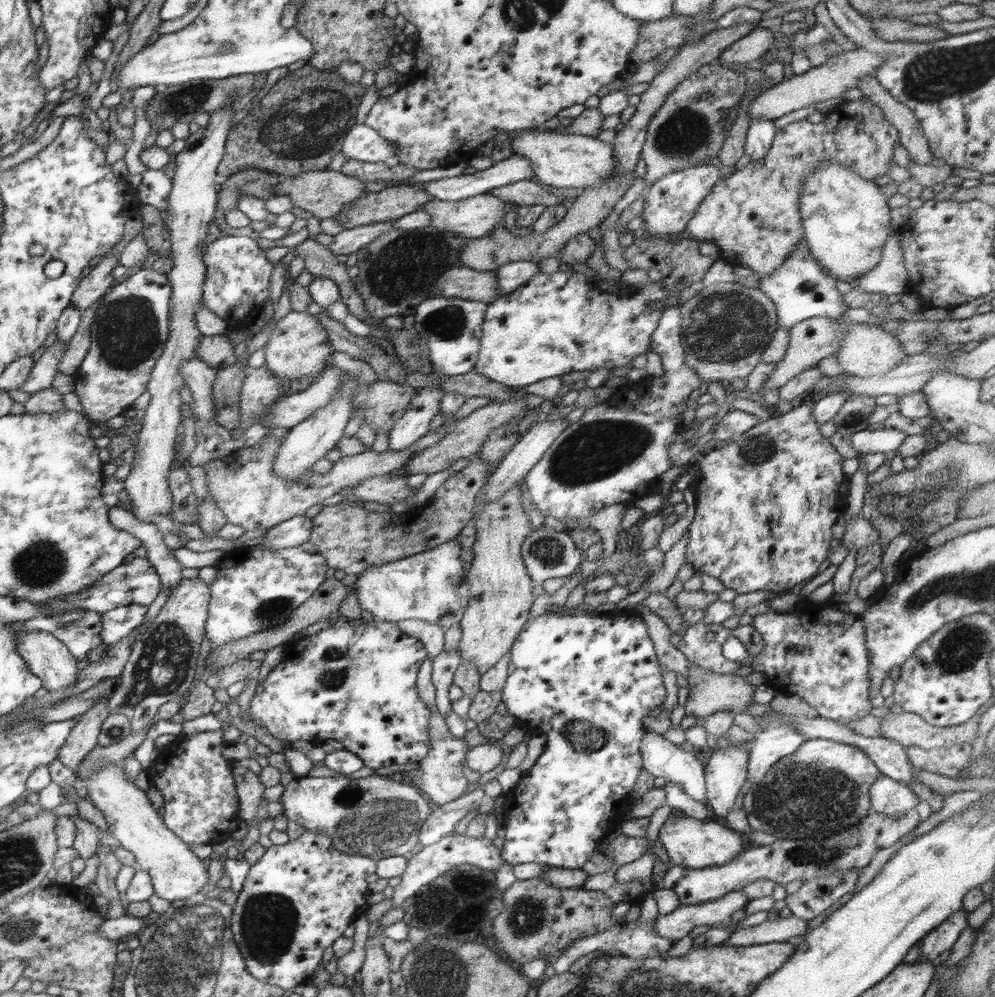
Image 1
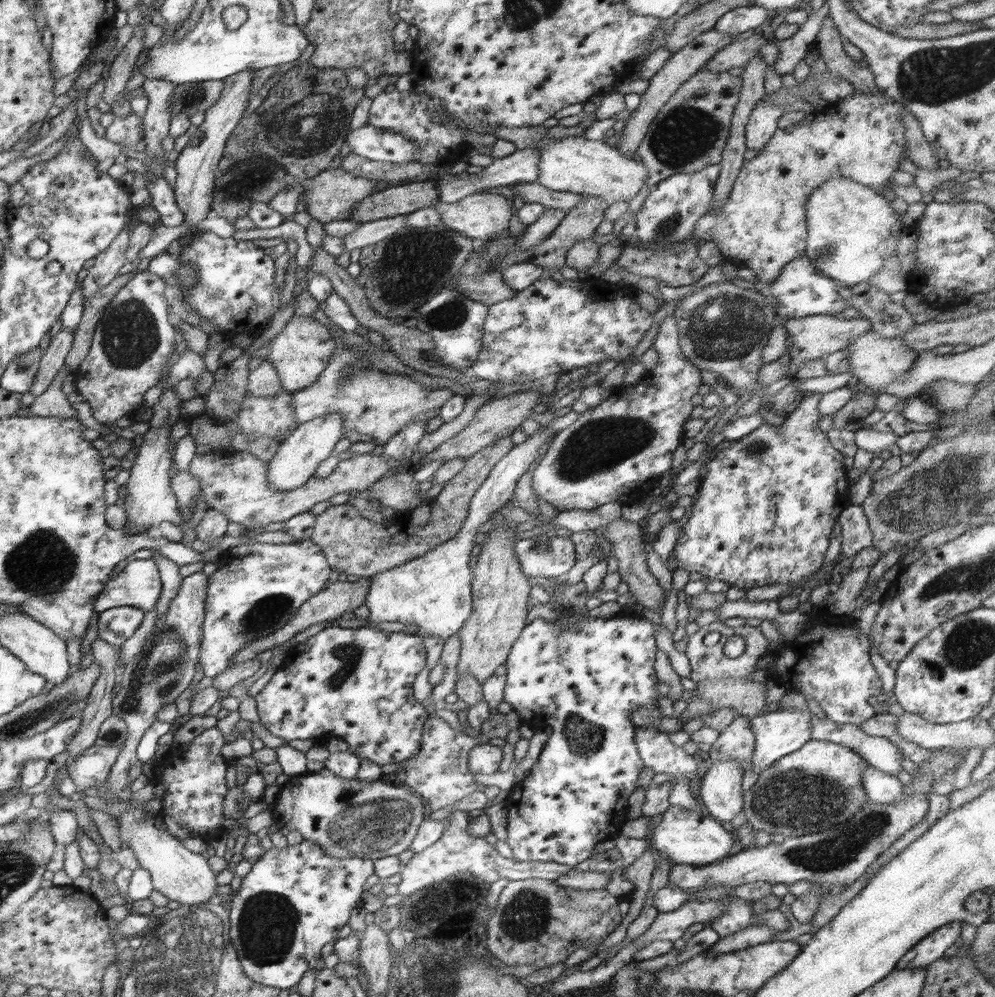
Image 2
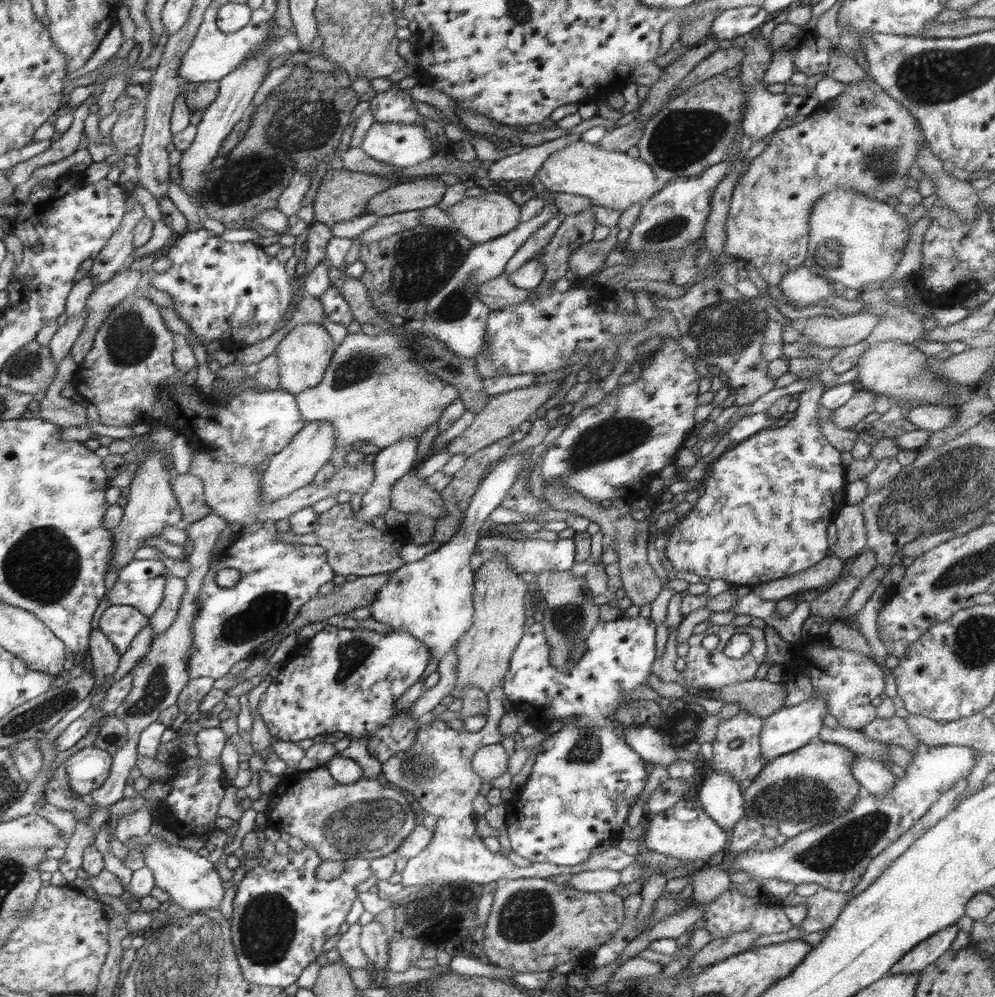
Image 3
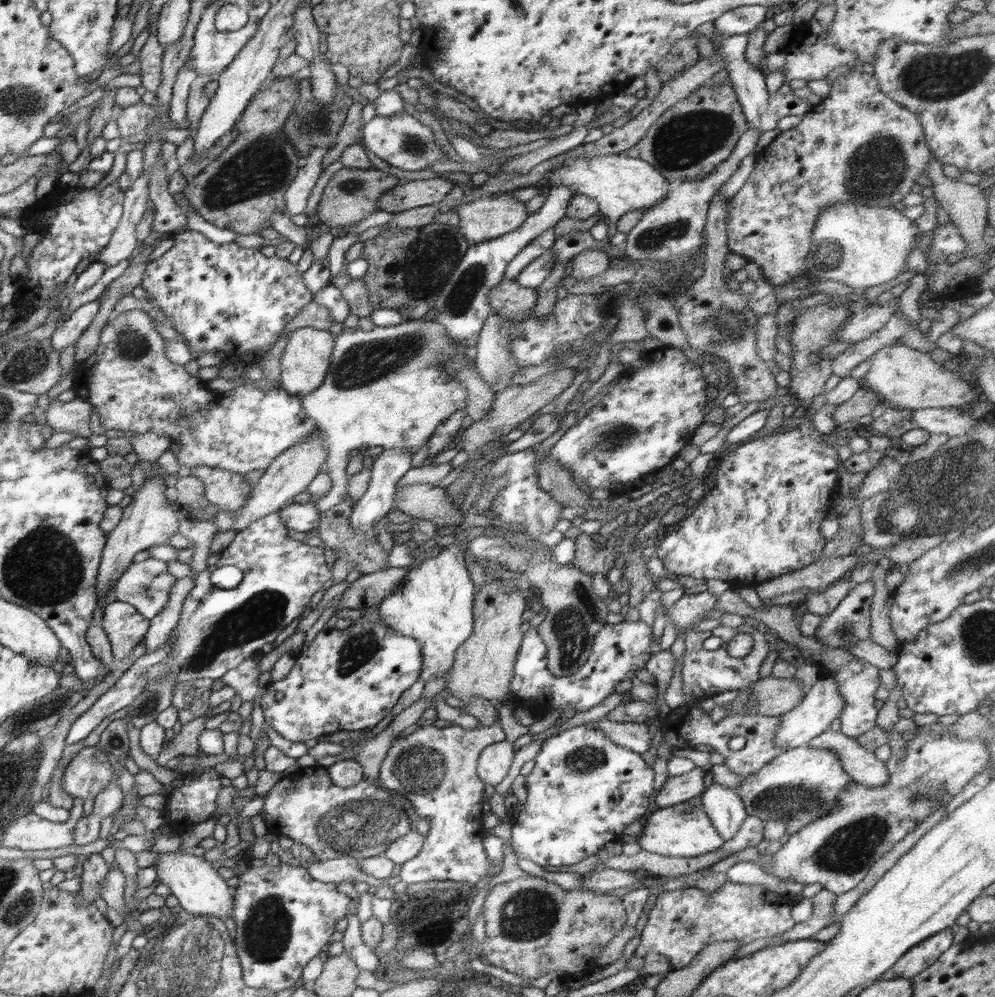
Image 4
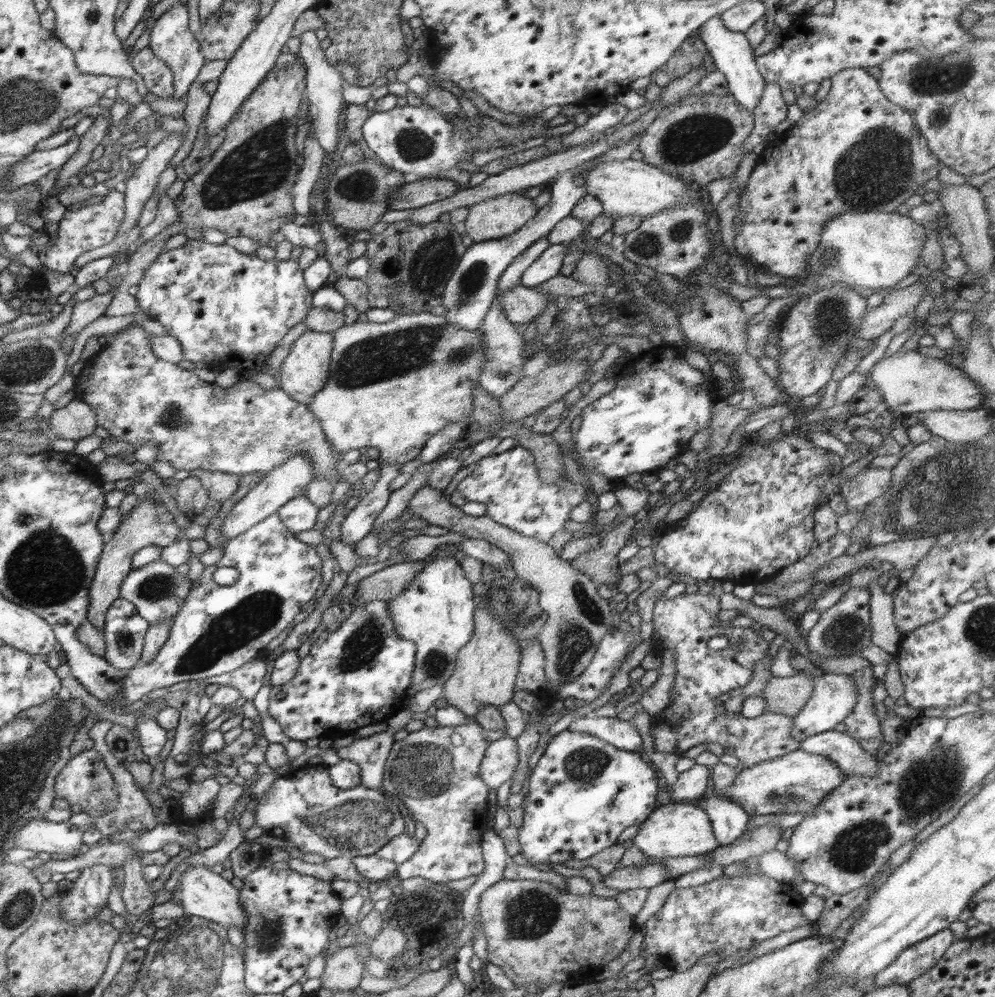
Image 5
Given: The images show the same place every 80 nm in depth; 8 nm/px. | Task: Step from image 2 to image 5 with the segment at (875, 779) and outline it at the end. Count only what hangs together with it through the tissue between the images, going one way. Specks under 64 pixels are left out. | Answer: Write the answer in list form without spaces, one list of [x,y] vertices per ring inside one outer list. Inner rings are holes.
[[[829,730],[809,736],[800,743],[800,749],[828,757],[840,770],[850,771],[850,776],[872,777],[876,774],[878,760],[874,759],[875,754],[846,733]]]

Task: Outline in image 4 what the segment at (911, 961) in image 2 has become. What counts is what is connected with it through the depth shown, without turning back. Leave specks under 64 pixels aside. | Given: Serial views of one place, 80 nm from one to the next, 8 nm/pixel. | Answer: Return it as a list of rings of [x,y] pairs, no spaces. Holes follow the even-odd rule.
[[[951,929],[930,936],[924,942],[916,944],[914,948],[909,948],[908,952],[905,952],[900,960],[893,964],[892,968],[879,976],[879,979],[894,980],[895,978],[912,979],[916,977],[952,946],[953,938]]]

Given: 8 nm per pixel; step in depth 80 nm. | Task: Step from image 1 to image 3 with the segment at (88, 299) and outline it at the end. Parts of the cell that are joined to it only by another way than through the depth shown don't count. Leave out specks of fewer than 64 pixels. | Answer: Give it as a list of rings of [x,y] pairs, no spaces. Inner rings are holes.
[[[130,192],[130,198],[125,202],[126,212],[117,231],[112,234],[106,246],[93,258],[90,276],[94,279],[95,286],[110,280],[118,270],[123,270],[126,258],[133,253],[134,227],[145,217],[142,204]]]

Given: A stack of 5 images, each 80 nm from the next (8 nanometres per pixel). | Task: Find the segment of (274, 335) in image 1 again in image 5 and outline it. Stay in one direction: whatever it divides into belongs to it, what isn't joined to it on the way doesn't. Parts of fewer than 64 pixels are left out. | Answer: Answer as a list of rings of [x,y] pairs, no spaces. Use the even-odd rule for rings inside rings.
[[[308,330],[294,341],[290,348],[290,354],[286,356],[279,372],[280,383],[278,384],[284,392],[290,394],[291,398],[308,405],[312,398],[324,389],[330,377],[331,353],[333,350],[333,337],[330,333]]]

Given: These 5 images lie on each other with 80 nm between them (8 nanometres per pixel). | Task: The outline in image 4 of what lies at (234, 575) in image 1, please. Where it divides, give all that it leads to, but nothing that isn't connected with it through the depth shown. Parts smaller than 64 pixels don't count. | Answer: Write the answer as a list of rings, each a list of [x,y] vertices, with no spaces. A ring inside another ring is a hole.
[[[272,513],[260,520],[255,520],[248,528],[237,532],[234,540],[220,552],[221,558],[213,568],[237,566],[244,573],[238,587],[232,590],[217,588],[210,580],[210,567],[199,572],[195,576],[194,588],[183,602],[178,624],[173,631],[175,634],[173,641],[161,649],[148,650],[146,654],[137,658],[134,664],[116,680],[114,686],[102,694],[86,712],[83,712],[72,723],[66,744],[84,740],[104,718],[135,702],[151,680],[159,680],[167,674],[168,679],[177,680],[177,682],[197,678],[211,678],[215,681],[224,676],[226,672],[238,667],[244,660],[250,659],[250,656],[260,650],[264,644],[276,640],[276,636],[283,628],[301,616],[301,612],[307,607],[312,596],[332,576],[332,571],[326,565],[324,546],[310,546],[302,541],[294,540],[288,537],[287,532],[286,522],[282,520],[279,513]]]

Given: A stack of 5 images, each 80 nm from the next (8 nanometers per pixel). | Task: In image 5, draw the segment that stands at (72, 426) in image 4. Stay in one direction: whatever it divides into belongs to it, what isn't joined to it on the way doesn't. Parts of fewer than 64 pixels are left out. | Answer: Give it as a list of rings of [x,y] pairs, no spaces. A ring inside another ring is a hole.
[[[73,399],[66,406],[54,410],[50,422],[50,434],[58,439],[80,441],[97,427],[96,413],[89,404]]]

